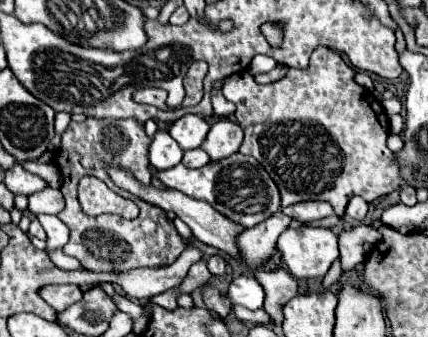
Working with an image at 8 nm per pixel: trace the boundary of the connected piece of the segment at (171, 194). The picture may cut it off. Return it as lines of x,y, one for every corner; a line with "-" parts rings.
107,167
107,173
109,173
111,181
113,181
117,187
129,191
131,195
135,195
135,197
139,197
139,199
143,199
143,201
147,201
147,203
151,203
151,205
155,205
155,207
159,207
159,209
163,209
163,211
173,211
183,223
187,223
187,225
191,227
193,235
195,235
201,243
211,245
211,247
215,247
215,249
227,253
229,257
233,257
235,261
239,261
239,263
245,265
243,257
239,255
241,251
239,251
239,247
237,247
237,235
239,235
241,231
245,231
243,225
239,225
239,223
235,223
235,221
231,221
231,219
227,219
227,217
221,215
221,213
217,213
207,201
187,197
185,193
179,193
179,191
175,191
175,189
159,189
159,187
153,187
153,185
143,185
143,183
139,183
139,181
135,179
133,173
129,173
129,171
123,169
123,167

